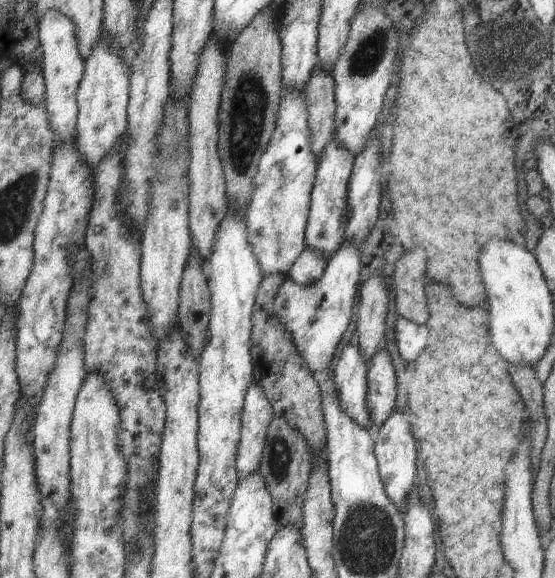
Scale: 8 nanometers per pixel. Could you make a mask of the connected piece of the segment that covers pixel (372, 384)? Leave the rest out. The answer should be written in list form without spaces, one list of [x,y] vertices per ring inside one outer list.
[[[382,344],[371,356],[366,374],[365,406],[367,406],[369,420],[373,422],[373,426],[381,426],[381,422],[395,410],[397,382],[394,373],[391,356]]]

